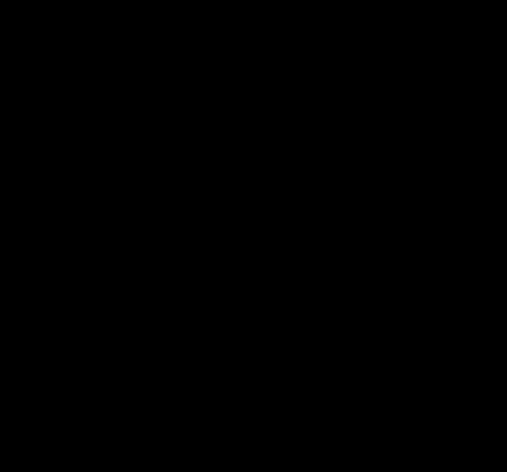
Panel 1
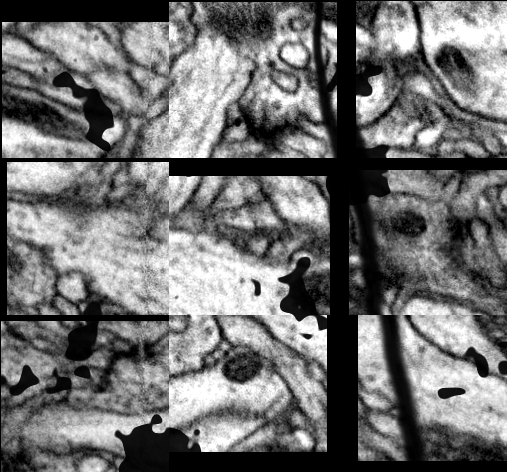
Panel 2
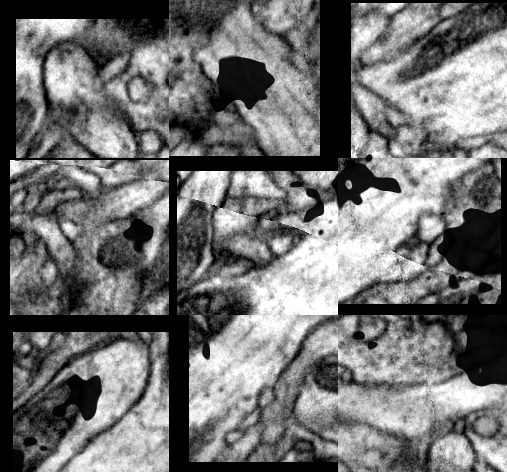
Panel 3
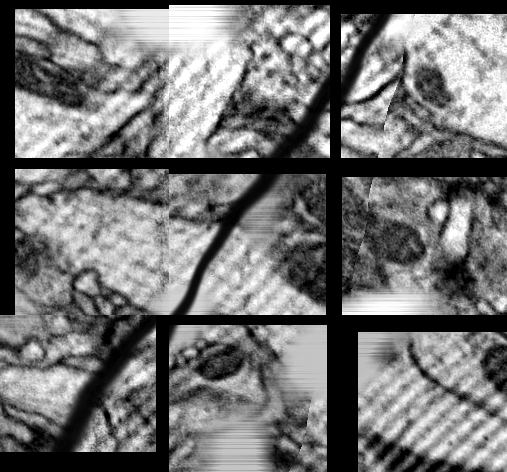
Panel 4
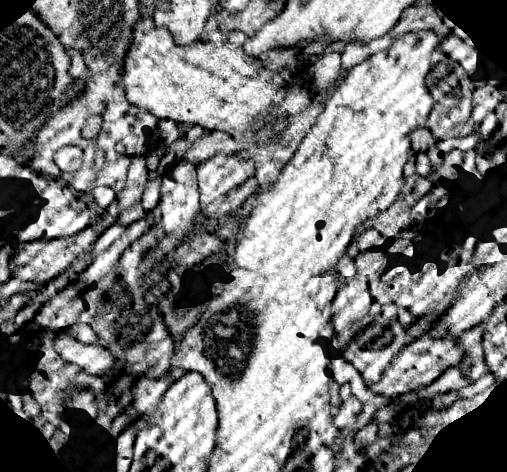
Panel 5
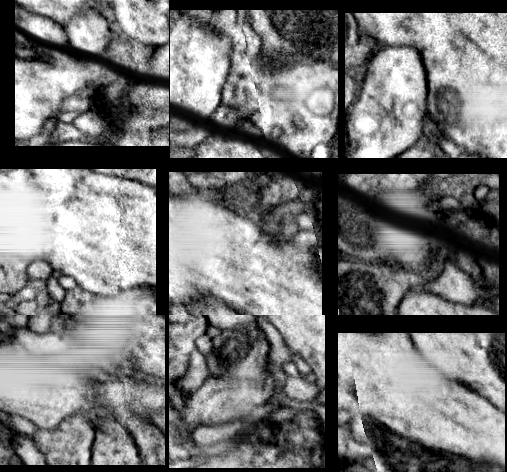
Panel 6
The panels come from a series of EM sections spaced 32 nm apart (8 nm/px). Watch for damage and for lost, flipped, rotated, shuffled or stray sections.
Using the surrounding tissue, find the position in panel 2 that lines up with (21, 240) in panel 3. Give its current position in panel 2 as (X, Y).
(501, 193)

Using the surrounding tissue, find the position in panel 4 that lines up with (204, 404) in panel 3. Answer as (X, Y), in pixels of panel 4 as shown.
(377, 419)

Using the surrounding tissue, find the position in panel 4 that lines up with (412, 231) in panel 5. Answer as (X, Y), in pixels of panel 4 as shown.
(132, 318)

